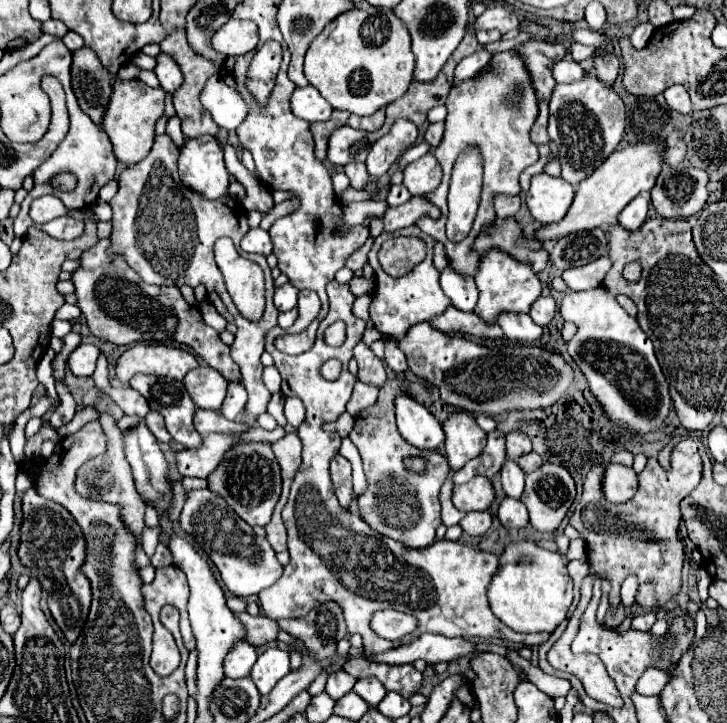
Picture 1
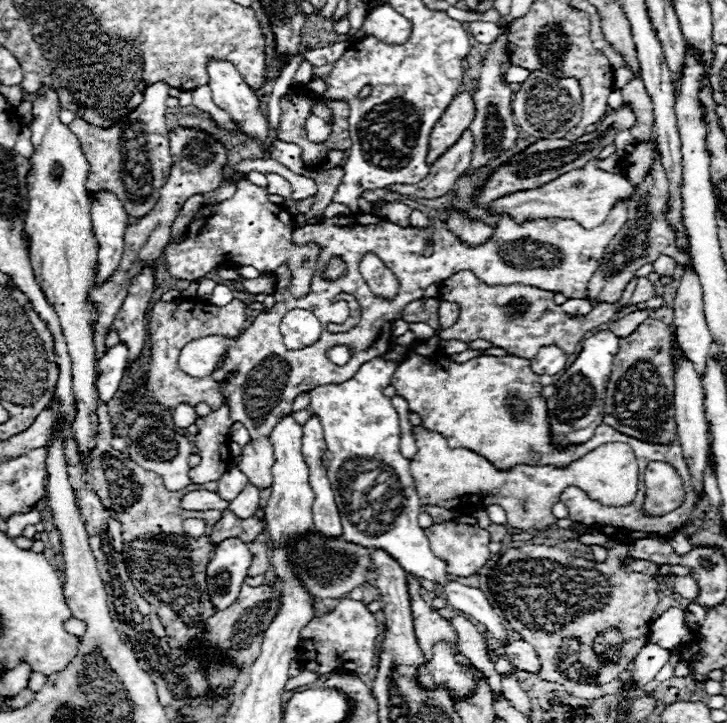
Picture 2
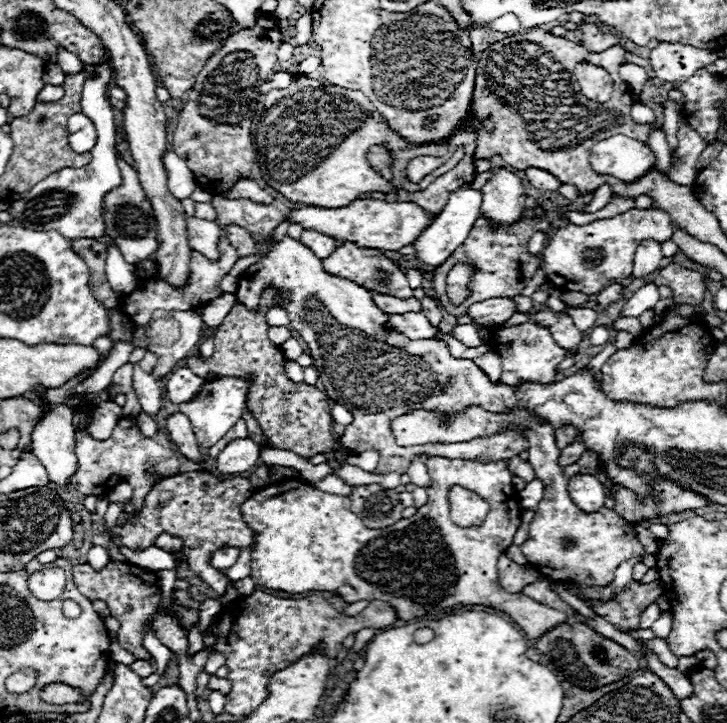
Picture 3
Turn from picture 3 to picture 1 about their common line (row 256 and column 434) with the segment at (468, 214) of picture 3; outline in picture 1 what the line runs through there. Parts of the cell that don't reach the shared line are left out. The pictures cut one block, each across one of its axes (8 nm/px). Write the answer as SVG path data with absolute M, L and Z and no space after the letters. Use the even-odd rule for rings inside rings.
M398 392L394 402L398 430L410 444L430 450L438 448L444 442L444 430L440 422L430 414L430 410L426 410L406 392Z

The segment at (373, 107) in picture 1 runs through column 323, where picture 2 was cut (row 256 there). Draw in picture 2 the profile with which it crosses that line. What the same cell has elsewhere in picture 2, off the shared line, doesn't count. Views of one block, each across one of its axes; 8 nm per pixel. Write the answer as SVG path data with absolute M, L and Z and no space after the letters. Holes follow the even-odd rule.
M40 88L36 94L30 96L34 108L32 108L32 122L28 124L32 132L32 146L34 154L30 158L30 172L28 172L28 212L26 212L26 232L30 236L30 262L34 266L36 282L40 284L42 292L46 294L46 300L56 310L62 332L72 356L74 366L74 394L78 412L74 418L74 440L78 442L80 452L88 458L90 450L94 448L94 436L96 436L96 406L98 406L98 390L94 386L96 376L96 364L94 364L94 340L92 340L92 322L96 320L94 306L88 304L86 296L94 288L94 268L96 268L96 238L92 232L90 222L90 196L84 188L90 172L90 164L82 152L80 140L76 134L68 130L66 124L60 122L60 98L52 88Z

